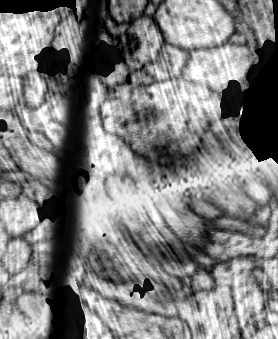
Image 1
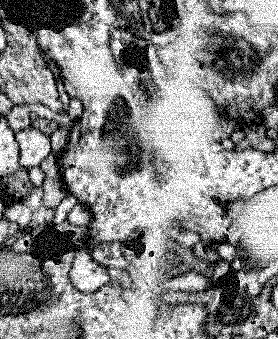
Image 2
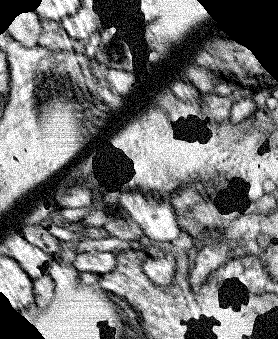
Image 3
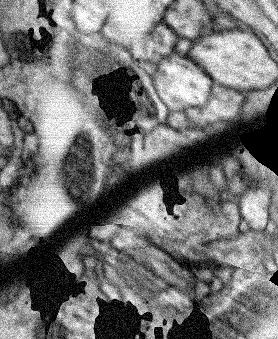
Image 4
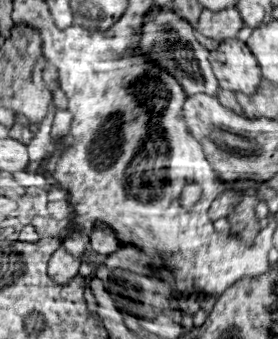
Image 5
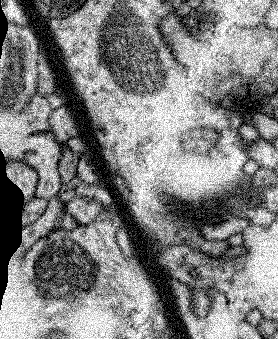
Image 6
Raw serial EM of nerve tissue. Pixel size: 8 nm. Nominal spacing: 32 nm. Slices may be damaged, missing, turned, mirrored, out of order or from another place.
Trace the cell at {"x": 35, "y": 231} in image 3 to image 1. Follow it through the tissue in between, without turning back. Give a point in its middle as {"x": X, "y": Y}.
{"x": 18, "y": 256}

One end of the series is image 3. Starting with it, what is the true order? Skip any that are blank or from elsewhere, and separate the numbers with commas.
3, 6, 1, 5, 4, 2

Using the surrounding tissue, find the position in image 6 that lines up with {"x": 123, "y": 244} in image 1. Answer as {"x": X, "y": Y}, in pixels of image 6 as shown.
{"x": 165, "y": 220}

